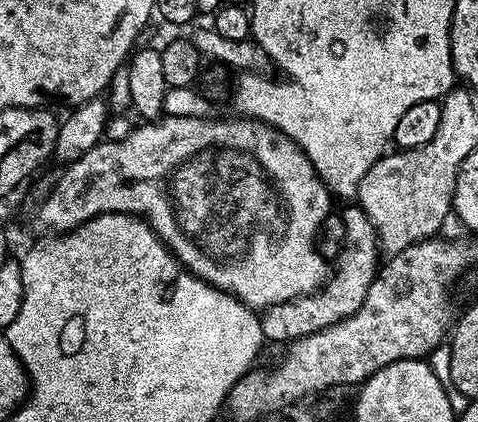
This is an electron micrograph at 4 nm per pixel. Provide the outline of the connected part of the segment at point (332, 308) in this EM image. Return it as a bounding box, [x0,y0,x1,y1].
[262,204,379,342]

